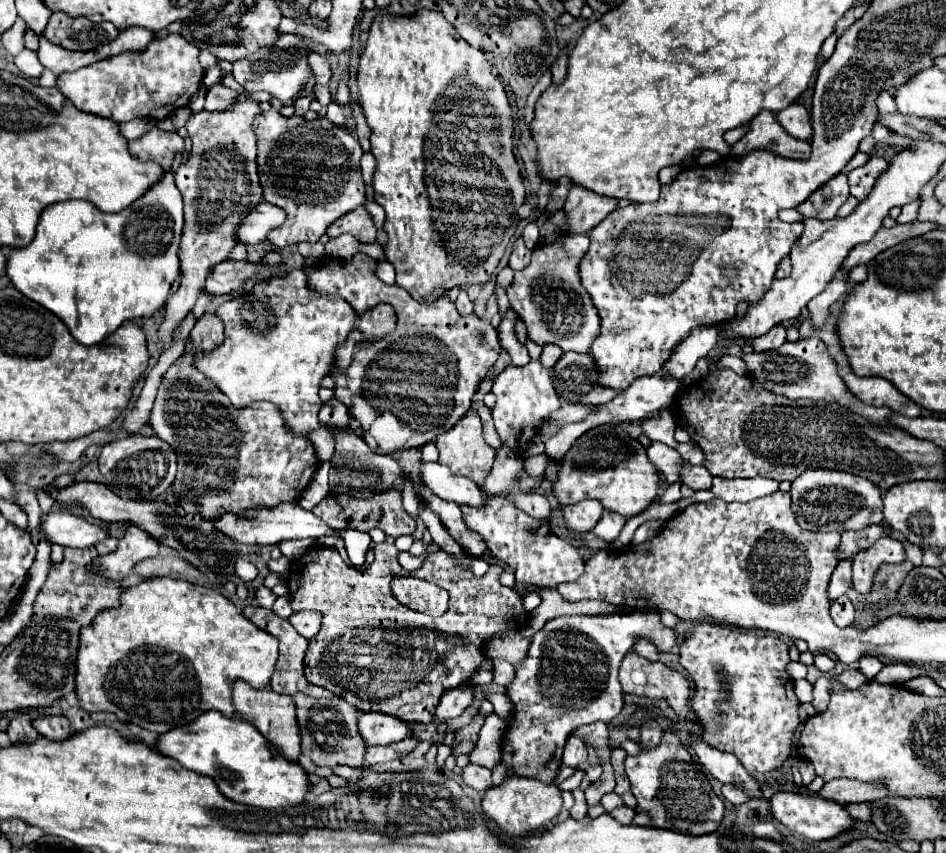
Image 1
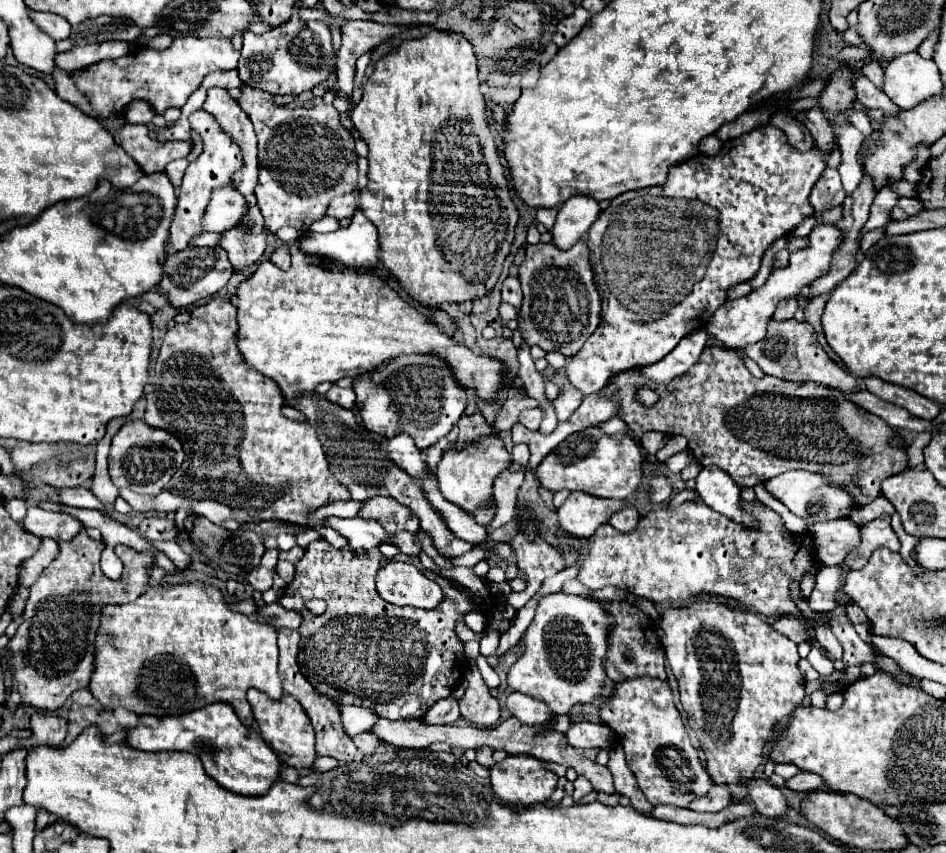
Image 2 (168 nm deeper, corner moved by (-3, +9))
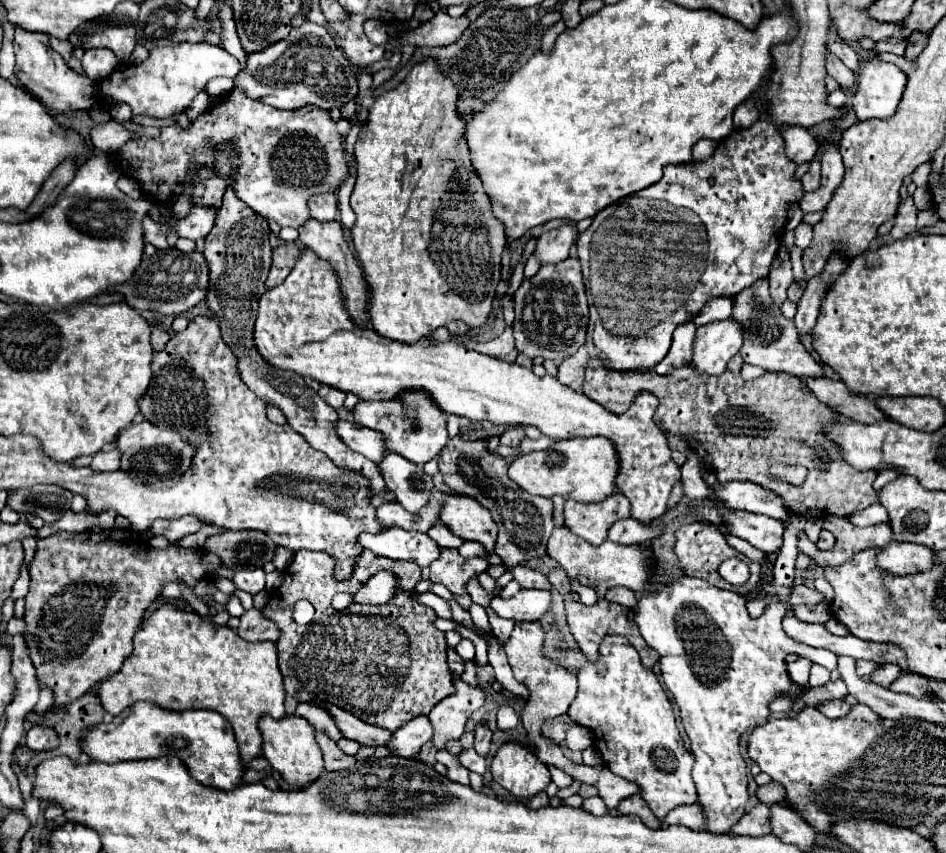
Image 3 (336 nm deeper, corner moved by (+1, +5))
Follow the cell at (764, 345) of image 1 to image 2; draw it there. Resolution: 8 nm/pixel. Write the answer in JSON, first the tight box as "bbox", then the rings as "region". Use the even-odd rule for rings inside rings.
{"bbox":[774,299,798,321],"region":[[[788,299],[788,301],[782,301],[780,305],[778,305],[778,309],[776,309],[776,313],[774,313],[774,321],[788,321],[788,319],[792,319],[794,317],[794,313],[796,313],[796,309],[798,309],[798,303],[796,303],[796,299]]]}

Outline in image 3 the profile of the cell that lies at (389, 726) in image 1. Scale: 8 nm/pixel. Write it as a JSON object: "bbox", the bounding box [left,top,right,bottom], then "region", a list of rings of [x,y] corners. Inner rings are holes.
{"bbox":[294,703,342,741],"region":[[[298,703],[294,715],[304,717],[308,723],[312,723],[314,729],[324,731],[324,733],[326,733],[330,739],[334,739],[334,741],[338,741],[338,739],[342,737],[342,733],[338,731],[334,719],[328,715],[328,711],[326,711],[324,707],[318,707],[318,705],[314,705],[314,703]]]}

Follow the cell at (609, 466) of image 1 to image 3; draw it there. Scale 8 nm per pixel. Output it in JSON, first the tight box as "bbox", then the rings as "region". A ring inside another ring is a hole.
{"bbox":[508,437,618,503],"region":[[[574,437],[566,441],[556,441],[544,451],[518,455],[508,467],[508,477],[514,479],[514,483],[518,483],[524,491],[532,495],[540,495],[540,497],[562,495],[564,499],[598,503],[616,491],[614,485],[616,471],[618,471],[618,455],[608,439]]]}

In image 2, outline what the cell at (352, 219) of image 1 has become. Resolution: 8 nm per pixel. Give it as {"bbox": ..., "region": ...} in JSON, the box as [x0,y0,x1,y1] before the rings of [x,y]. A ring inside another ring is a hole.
{"bbox":[326,193,358,219],"region":[[[350,193],[350,195],[342,195],[342,197],[332,199],[326,213],[336,219],[350,219],[356,211],[358,211],[358,203],[356,203],[356,197]]]}

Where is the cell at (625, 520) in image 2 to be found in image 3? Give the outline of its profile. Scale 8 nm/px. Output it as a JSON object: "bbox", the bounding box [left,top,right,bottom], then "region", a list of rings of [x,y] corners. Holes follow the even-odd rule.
{"bbox":[608,519,664,545],"region":[[[620,519],[618,523],[614,523],[608,531],[608,539],[620,545],[638,545],[638,543],[646,543],[652,541],[656,537],[660,537],[664,533],[664,523],[658,521],[654,525],[642,525],[636,519]]]}

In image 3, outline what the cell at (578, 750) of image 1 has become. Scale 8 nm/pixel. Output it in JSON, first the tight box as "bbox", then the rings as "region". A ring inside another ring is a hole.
{"bbox":[566,725,592,751],"region":[[[574,725],[568,729],[566,733],[566,745],[568,749],[578,749],[578,751],[584,751],[592,745],[592,737],[590,737],[590,729],[582,725]]]}

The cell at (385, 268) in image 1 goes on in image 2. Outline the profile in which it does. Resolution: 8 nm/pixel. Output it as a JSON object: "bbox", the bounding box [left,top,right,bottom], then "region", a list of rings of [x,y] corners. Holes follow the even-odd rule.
{"bbox":[298,211,380,269],"region":[[[358,211],[354,215],[354,219],[350,221],[348,227],[338,229],[334,233],[328,235],[320,235],[320,233],[304,233],[302,243],[298,241],[298,247],[304,253],[310,255],[322,255],[328,259],[334,259],[346,267],[354,267],[354,269],[374,269],[380,263],[380,247],[378,247],[378,235],[376,235],[376,227],[364,217],[362,211]]]}

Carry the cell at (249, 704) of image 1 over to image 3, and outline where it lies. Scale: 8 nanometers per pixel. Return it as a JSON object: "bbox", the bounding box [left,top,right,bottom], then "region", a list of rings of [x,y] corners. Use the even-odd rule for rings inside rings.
{"bbox":[260,715,324,787],"region":[[[288,715],[280,721],[272,717],[262,717],[260,731],[264,739],[264,757],[282,775],[286,783],[296,787],[308,787],[320,777],[320,773],[324,771],[324,761],[322,761],[320,747],[314,739],[314,727],[306,723],[306,719],[294,715]]]}

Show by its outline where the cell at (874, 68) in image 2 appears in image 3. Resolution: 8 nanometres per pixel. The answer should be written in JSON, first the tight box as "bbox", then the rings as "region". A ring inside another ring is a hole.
{"bbox":[828,23,858,71],"region":[[[830,23],[830,27],[828,27],[828,49],[844,63],[844,65],[848,65],[852,71],[856,71],[858,69],[858,55],[854,53],[854,49],[850,47],[850,45],[846,45],[840,37],[838,37],[838,31],[834,31],[834,25]]]}

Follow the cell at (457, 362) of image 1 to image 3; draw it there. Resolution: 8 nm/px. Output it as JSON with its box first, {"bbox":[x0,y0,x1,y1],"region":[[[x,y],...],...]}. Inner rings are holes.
{"bbox":[354,391,448,463],"region":[[[406,391],[402,397],[392,401],[358,401],[354,407],[354,421],[362,427],[370,427],[382,437],[386,437],[386,449],[398,453],[412,463],[428,463],[434,459],[440,449],[448,443],[446,433],[446,415],[434,407],[432,399],[422,391]]]}

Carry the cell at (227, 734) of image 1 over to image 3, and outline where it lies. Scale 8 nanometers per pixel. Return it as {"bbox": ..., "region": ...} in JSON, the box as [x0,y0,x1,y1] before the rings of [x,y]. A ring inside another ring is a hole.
{"bbox":[82,703,242,789],"region":[[[134,703],[122,711],[122,715],[114,717],[112,723],[98,723],[92,727],[90,733],[82,737],[82,751],[90,755],[94,761],[102,763],[118,763],[118,761],[136,761],[136,759],[158,759],[162,755],[174,755],[186,763],[190,775],[204,785],[218,787],[218,789],[234,789],[242,783],[242,761],[238,755],[238,743],[230,723],[216,711],[166,711],[162,707],[154,707],[154,703]]]}

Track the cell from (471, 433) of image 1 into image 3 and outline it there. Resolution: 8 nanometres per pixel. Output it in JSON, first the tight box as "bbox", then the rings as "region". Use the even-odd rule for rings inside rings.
{"bbox":[440,495,498,551],"region":[[[446,495],[440,521],[464,541],[478,541],[486,551],[494,551],[498,527],[486,507],[464,495]]]}

